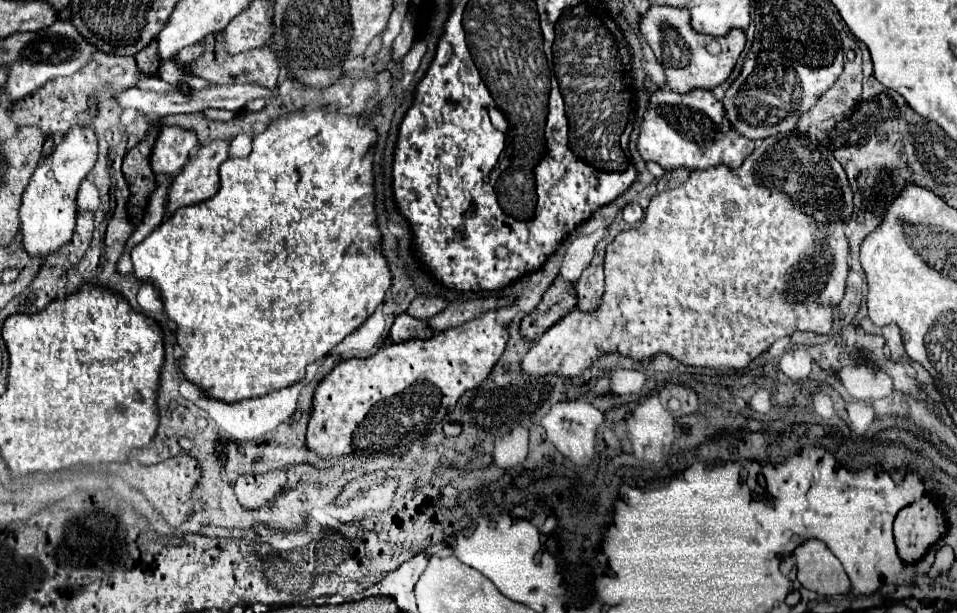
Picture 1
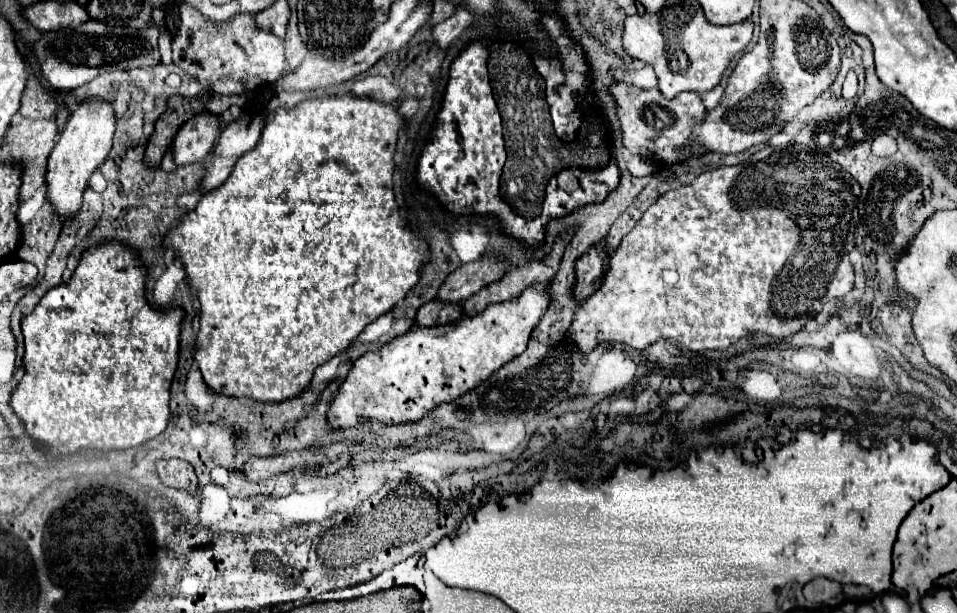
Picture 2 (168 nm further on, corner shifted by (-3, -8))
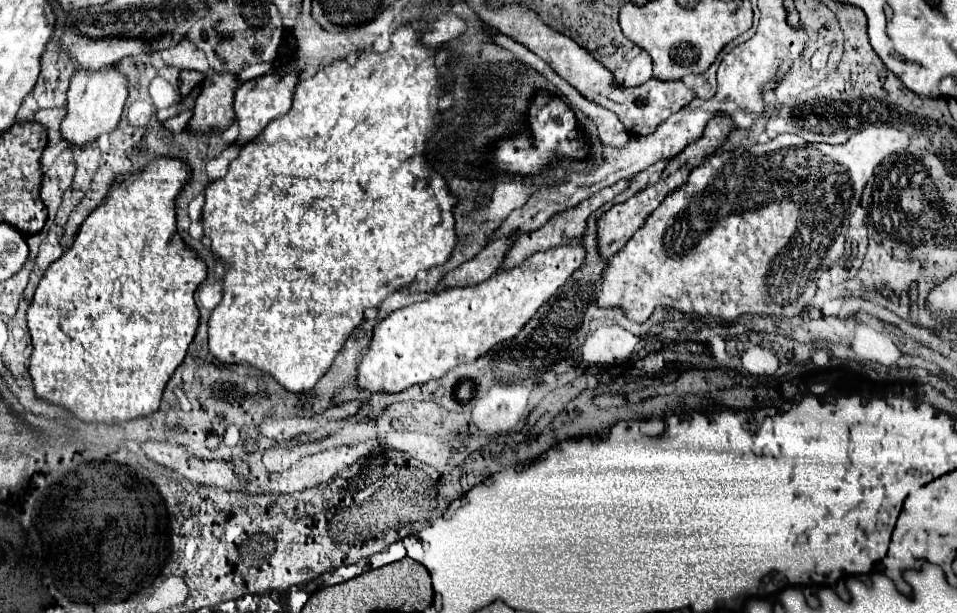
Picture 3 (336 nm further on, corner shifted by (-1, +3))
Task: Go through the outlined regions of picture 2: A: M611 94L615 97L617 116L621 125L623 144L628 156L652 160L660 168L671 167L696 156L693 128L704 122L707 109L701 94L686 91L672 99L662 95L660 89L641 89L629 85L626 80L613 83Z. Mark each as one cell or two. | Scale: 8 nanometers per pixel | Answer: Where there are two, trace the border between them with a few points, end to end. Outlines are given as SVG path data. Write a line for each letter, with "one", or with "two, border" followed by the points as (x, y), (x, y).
A: one

